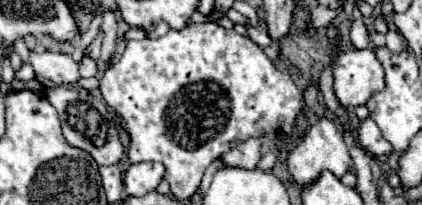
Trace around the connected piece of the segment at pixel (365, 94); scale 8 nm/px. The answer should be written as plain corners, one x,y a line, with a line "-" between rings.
371,48
343,50
333,64
335,96
347,110
365,104
373,92
385,88
383,66

